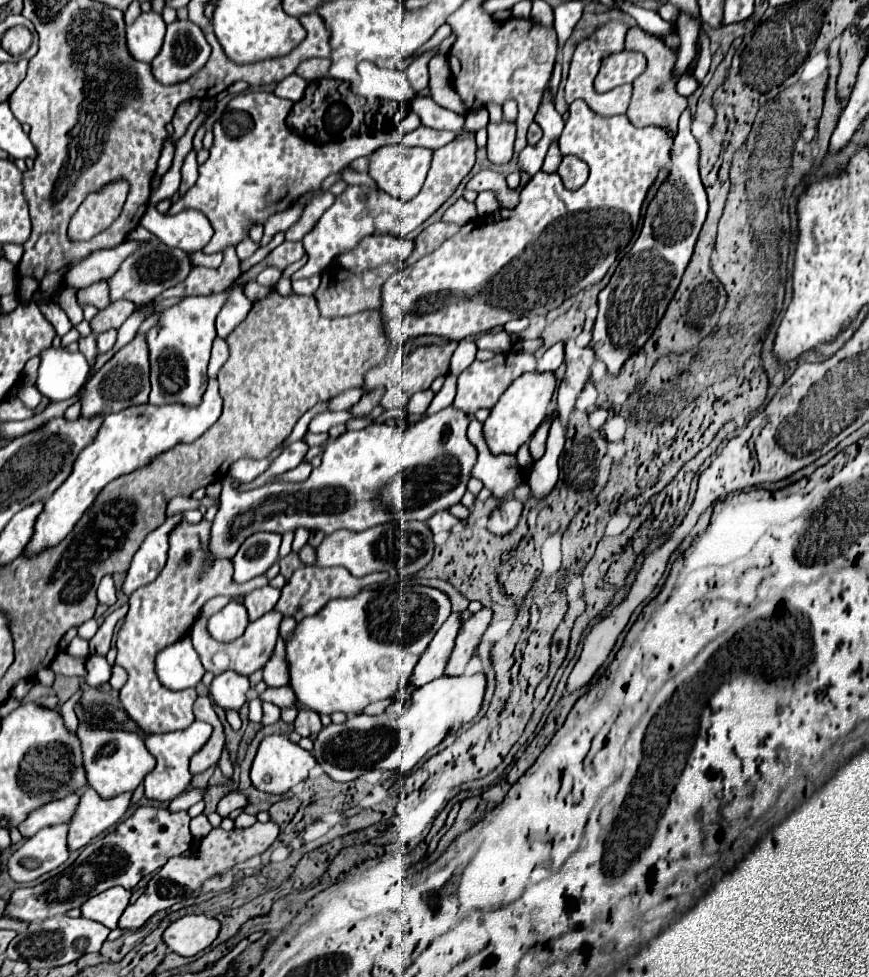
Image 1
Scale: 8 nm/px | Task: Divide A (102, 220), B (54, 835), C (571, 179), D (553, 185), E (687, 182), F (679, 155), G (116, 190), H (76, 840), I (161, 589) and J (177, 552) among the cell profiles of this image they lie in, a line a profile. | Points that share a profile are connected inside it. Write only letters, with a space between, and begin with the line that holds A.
A G
B
C
D
E F
H
I J

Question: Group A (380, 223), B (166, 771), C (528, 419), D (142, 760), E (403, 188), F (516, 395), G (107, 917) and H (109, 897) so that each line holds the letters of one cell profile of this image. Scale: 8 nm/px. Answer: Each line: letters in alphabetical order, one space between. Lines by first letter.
A
B
C F
D
E
G H

